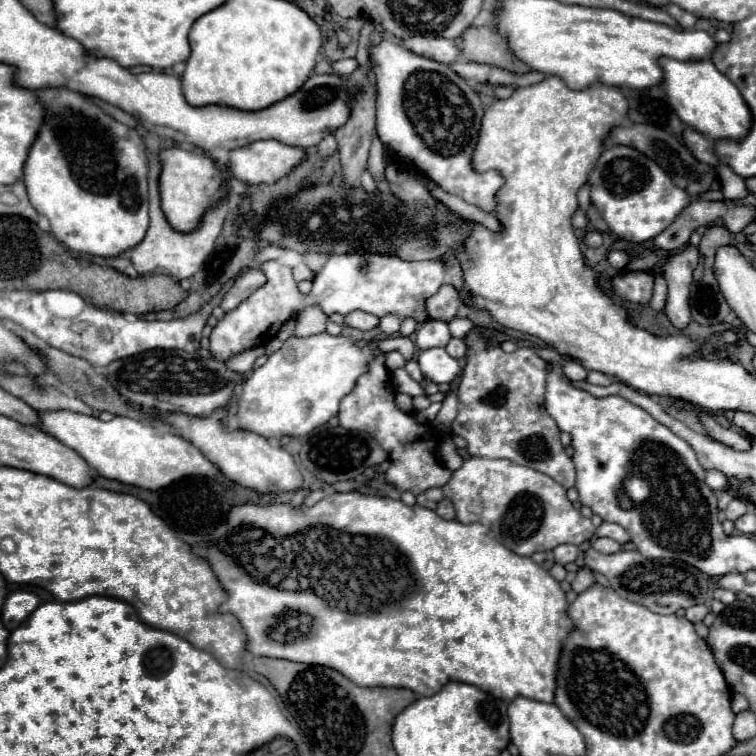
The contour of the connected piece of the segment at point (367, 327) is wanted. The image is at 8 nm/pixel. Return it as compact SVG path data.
M354 311L346 317L346 325L354 327L354 329L360 329L360 331L372 331L380 325L380 319L370 315L370 313L364 313L364 311Z

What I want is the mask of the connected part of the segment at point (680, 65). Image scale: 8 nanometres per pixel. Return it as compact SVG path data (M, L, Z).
M660 59L664 69L664 89L668 95L668 103L676 111L676 115L692 129L708 135L712 141L734 139L740 141L752 129L752 111L744 103L738 87L720 71L716 71L710 59L704 61L676 61L676 59Z

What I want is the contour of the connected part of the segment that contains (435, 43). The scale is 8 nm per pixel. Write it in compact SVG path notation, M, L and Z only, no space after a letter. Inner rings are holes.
M414 35L412 39L402 39L400 41L406 49L410 49L412 53L426 57L426 59L434 59L438 63L454 63L458 61L458 49L456 49L456 41L444 39L444 37L436 37L436 35Z

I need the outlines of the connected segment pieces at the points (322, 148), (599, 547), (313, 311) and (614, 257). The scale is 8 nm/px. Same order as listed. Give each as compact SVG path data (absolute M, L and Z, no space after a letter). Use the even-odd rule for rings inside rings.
M328 135L320 141L320 145L316 147L316 151L320 151L320 155L332 155L332 151L338 151L338 143L334 139L334 135Z
M594 539L592 547L600 553L606 553L606 555L612 555L612 553L618 553L622 549L620 543L616 543L614 539Z
M310 305L296 317L294 335L296 337L310 337L310 335L324 333L326 323L328 323L328 317L324 315L324 311L320 311L320 307L316 307L316 305Z
M610 251L607 259L614 269L624 269L624 267L634 259L634 255L630 255L630 253L626 253L626 251Z

